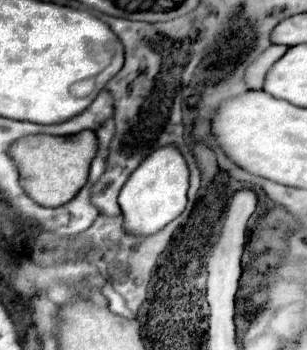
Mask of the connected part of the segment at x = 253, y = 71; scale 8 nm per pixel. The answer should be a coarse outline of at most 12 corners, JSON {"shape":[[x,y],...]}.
{"shape":[[269,46],[247,70],[251,90],[263,90],[269,68],[289,46]]}

